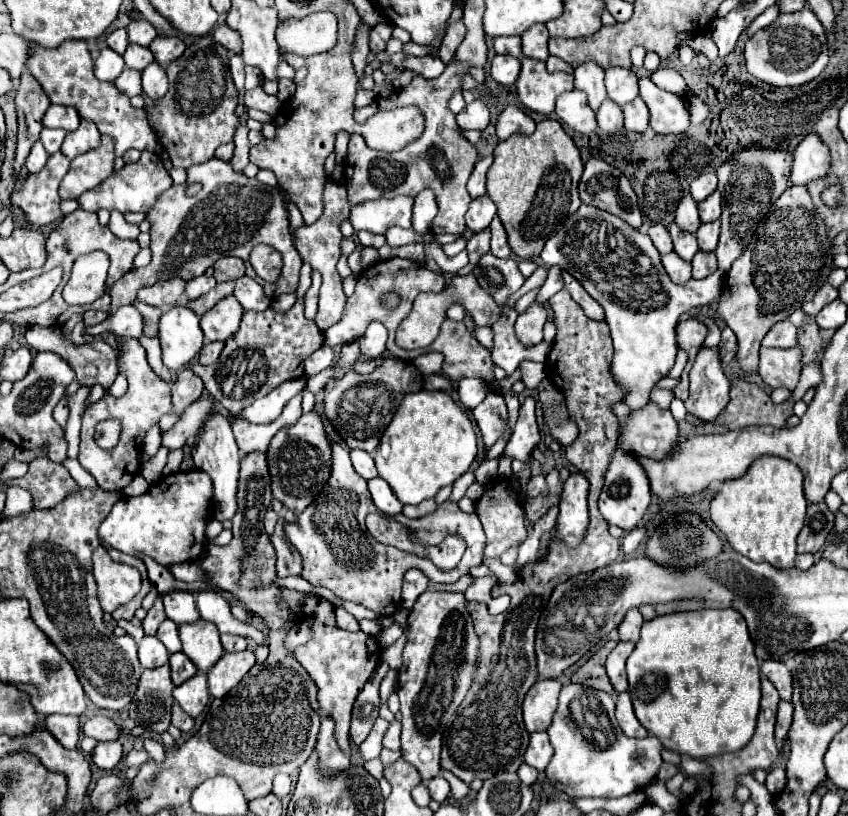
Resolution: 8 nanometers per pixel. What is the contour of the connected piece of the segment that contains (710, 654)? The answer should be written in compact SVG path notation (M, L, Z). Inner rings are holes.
M700 609L646 621L626 669L634 713L666 749L702 759L738 751L754 735L760 665L738 611Z

